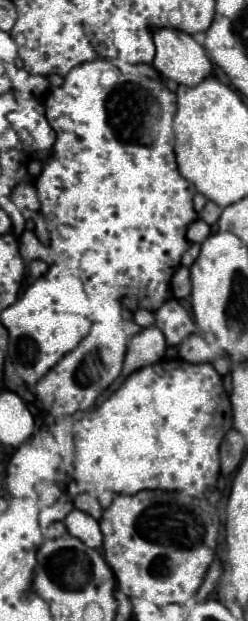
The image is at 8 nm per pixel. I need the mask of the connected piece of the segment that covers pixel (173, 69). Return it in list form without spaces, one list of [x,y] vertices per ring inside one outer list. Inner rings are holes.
[[[156,29],[152,33],[156,55],[152,65],[176,83],[194,87],[210,75],[212,63],[208,61],[204,47],[192,39],[192,35],[178,29]]]

